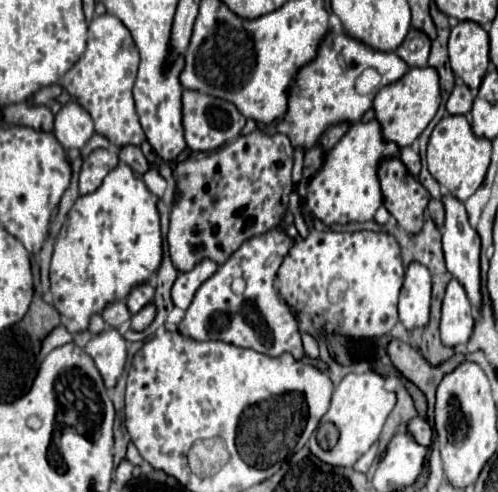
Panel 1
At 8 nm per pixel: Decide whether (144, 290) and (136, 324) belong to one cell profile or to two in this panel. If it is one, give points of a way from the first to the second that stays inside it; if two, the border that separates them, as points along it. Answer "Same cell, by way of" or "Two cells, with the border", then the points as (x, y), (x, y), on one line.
Two cells, with the border (132, 315), (137, 314), (137, 312), (139, 312), (141, 308), (144, 308), (147, 304), (149, 304), (149, 302), (153, 301)

